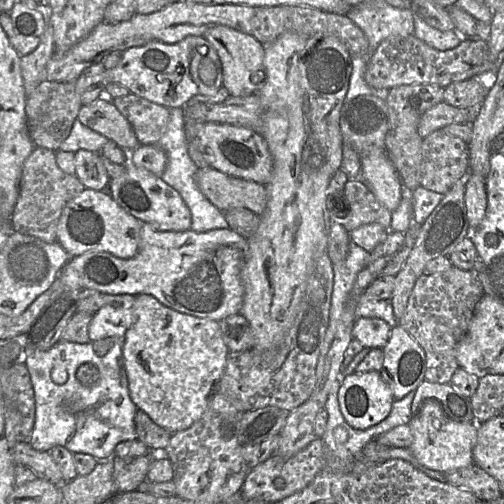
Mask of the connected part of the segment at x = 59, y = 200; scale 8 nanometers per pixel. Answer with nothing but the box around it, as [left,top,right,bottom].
[11,146,86,243]

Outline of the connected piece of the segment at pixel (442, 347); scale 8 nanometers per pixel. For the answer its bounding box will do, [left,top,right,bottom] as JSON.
[398,265,485,384]

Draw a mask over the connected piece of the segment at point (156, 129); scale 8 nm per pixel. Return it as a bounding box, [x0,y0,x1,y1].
[111,94,170,145]

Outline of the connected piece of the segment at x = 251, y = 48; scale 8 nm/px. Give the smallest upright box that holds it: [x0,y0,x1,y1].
[203,25,265,96]

